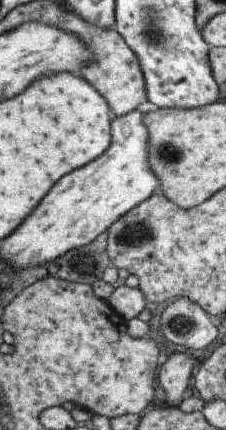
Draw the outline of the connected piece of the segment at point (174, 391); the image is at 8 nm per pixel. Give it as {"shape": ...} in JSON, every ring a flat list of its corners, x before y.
{"shape":[[169,352,167,355,159,366,158,384,161,391,158,396,163,404,167,402,170,406,183,399,183,390,186,390,189,378,193,376,193,366,197,363,193,357,183,352]]}

